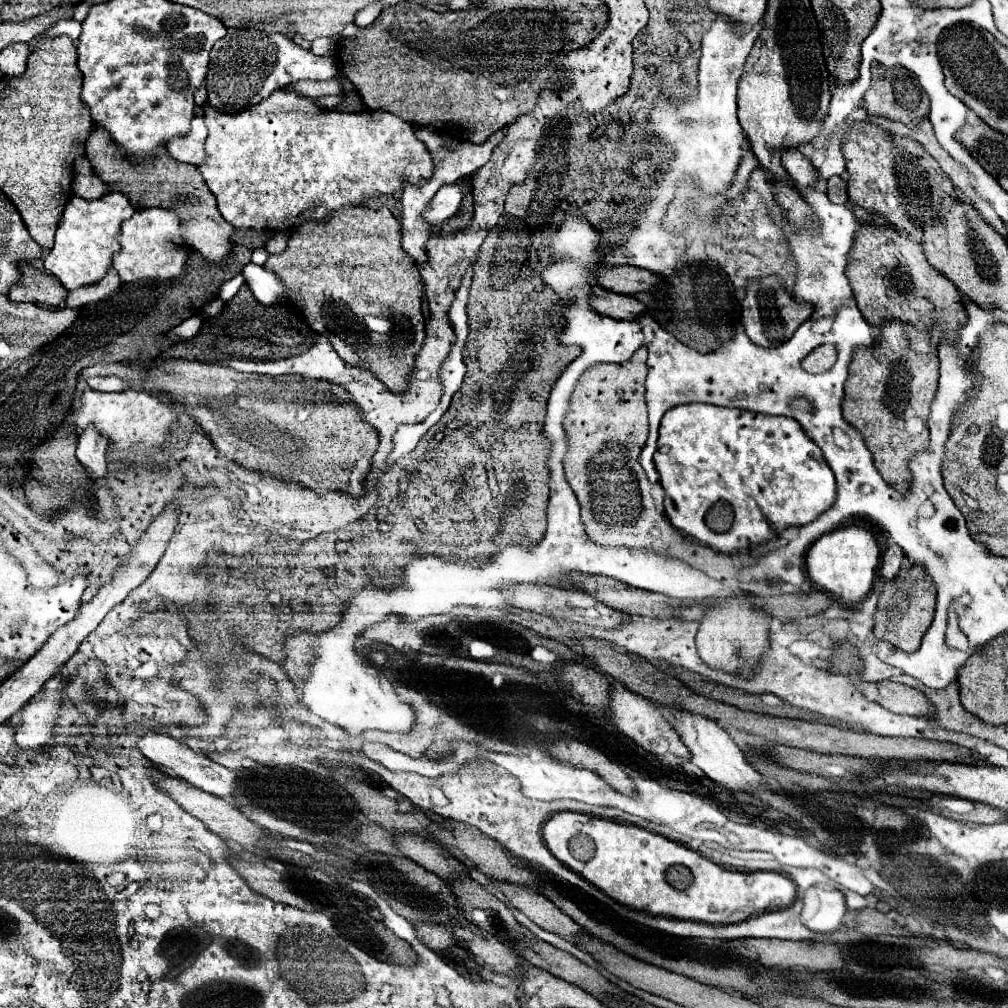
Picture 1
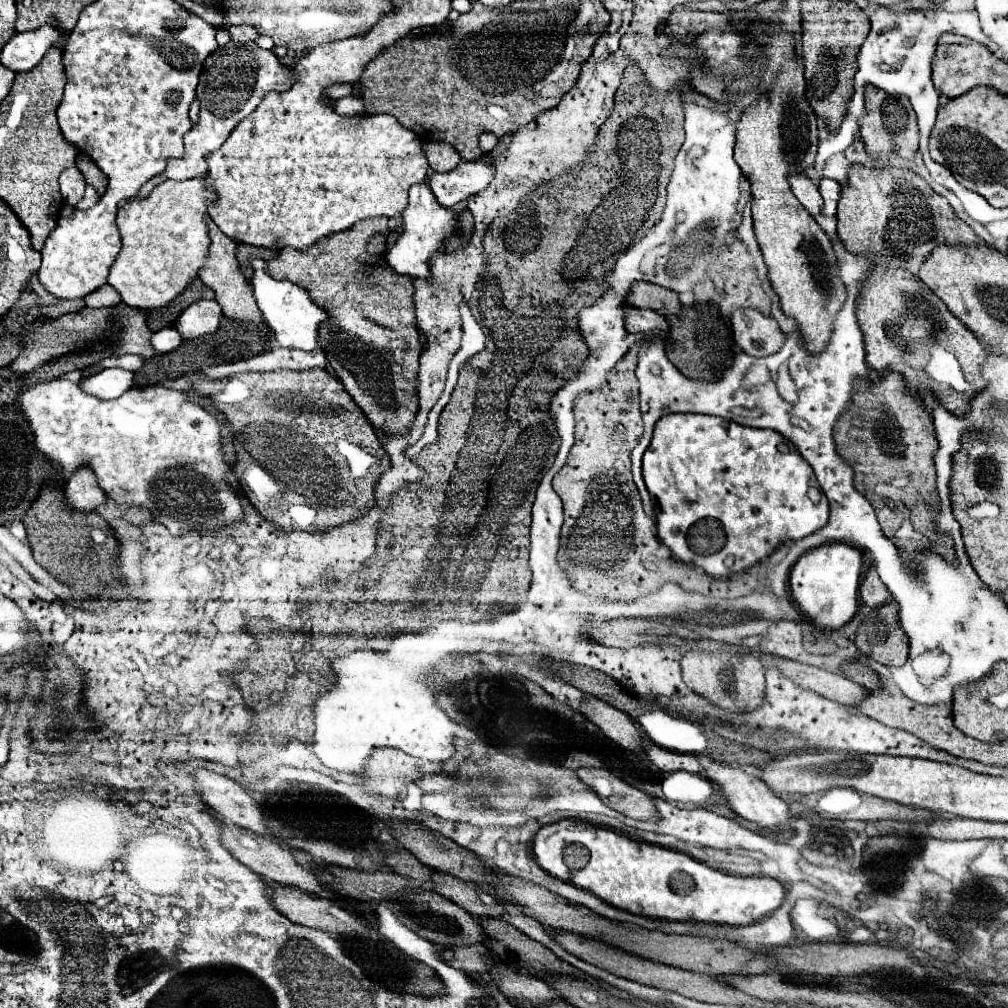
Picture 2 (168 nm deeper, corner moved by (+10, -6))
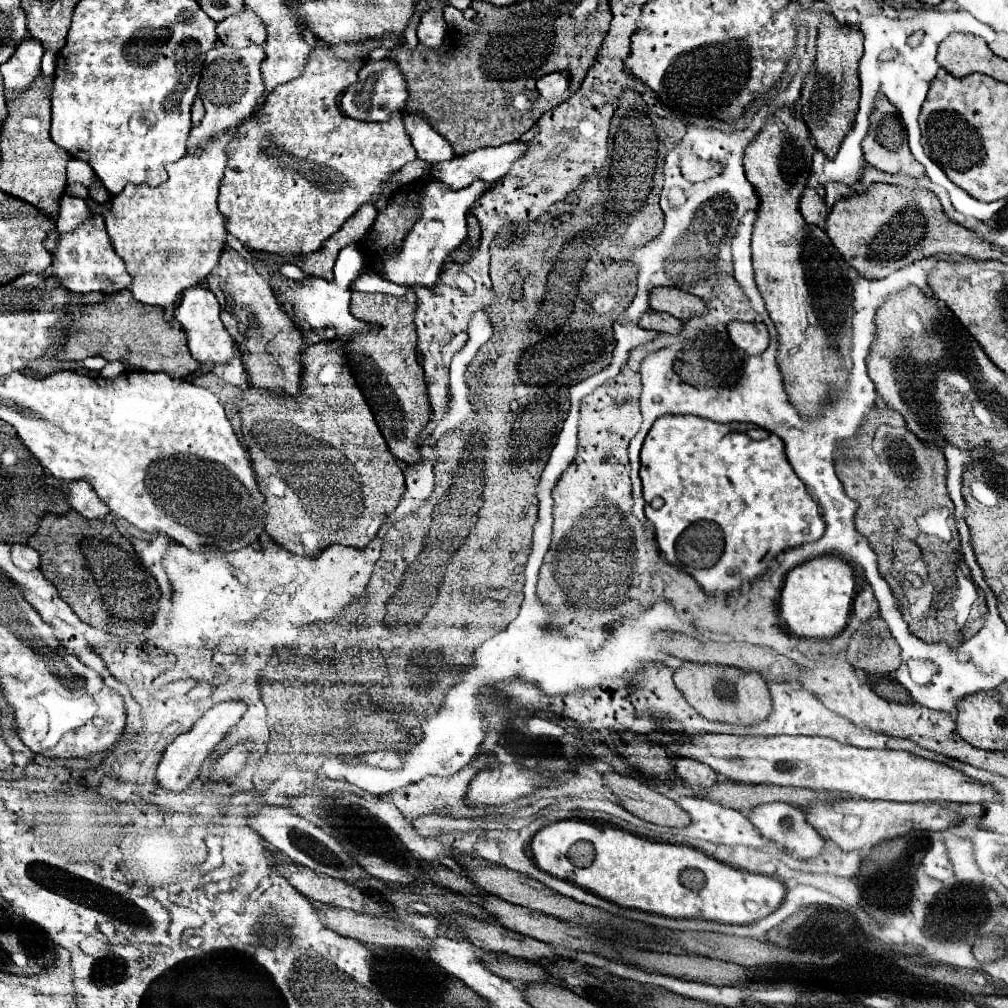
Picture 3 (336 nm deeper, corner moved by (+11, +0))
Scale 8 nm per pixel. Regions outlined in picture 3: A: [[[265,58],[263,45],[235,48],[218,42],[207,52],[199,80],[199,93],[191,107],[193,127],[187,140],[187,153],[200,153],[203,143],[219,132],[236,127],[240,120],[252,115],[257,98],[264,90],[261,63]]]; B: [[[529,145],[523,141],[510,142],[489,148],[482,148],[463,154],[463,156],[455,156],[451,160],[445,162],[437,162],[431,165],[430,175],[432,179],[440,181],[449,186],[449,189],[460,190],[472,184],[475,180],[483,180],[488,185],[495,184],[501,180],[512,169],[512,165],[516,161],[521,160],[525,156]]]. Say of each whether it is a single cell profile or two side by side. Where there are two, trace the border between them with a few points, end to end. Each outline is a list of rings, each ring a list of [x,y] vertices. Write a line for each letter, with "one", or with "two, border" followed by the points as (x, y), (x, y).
A: two, border (198, 94), (202, 102), (204, 114), (193, 127)
B: one

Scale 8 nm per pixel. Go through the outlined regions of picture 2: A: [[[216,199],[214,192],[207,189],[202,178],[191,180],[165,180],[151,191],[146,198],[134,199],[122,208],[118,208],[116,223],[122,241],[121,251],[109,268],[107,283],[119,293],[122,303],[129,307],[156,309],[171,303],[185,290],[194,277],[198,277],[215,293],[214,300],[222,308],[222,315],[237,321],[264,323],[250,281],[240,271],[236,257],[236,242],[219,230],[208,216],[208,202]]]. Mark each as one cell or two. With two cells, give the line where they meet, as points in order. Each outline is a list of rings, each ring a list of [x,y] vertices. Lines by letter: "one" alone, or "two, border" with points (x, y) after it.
A: two, border (207, 214), (203, 220), (207, 228), (209, 244), (203, 262), (197, 271), (198, 276)

